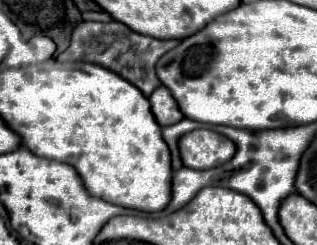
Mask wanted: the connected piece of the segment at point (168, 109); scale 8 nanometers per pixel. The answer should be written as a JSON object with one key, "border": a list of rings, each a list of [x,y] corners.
{"border":[[[158,87],[150,97],[150,107],[152,113],[156,117],[156,121],[166,127],[166,125],[174,125],[182,119],[182,113],[178,111],[178,105],[174,101],[174,97],[170,97],[170,91],[166,87]]]}

